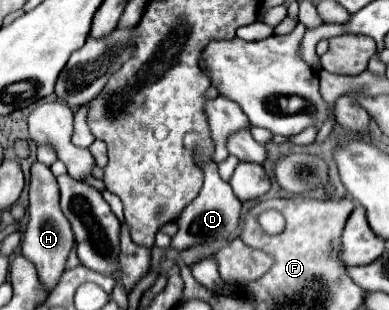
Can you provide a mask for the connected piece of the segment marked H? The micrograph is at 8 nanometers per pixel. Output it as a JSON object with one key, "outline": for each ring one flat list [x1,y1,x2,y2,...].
{"outline":[[34,162,32,166,32,178,30,178,30,220,26,226,26,232,22,236,22,254,28,256,36,264,38,278,44,286,46,292,52,292,54,286,58,284,62,272,66,270,66,260,68,254,74,246,74,234,70,228,68,218,60,210,60,192,58,192,58,182,52,170,40,162]]}

